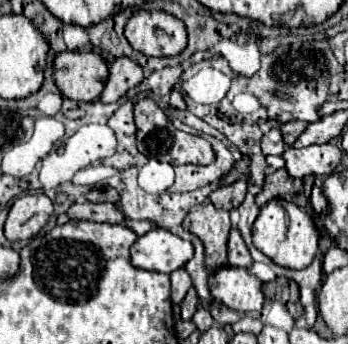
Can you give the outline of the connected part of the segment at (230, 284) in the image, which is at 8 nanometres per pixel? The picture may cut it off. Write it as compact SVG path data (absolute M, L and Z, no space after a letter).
M219 268L209 276L211 296L223 302L231 310L251 312L261 310L265 296L261 290L263 282L245 268Z

